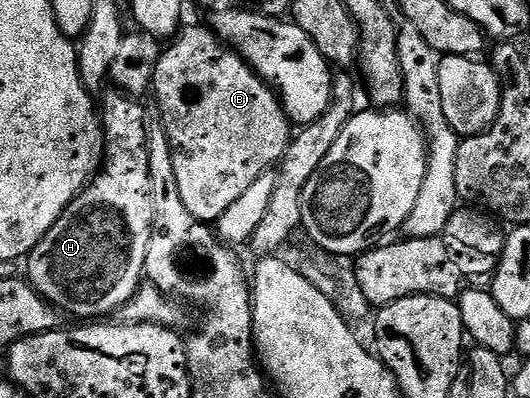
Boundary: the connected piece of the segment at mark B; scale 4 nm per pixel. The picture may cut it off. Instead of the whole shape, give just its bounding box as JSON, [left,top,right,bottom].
[153,25,293,224]

